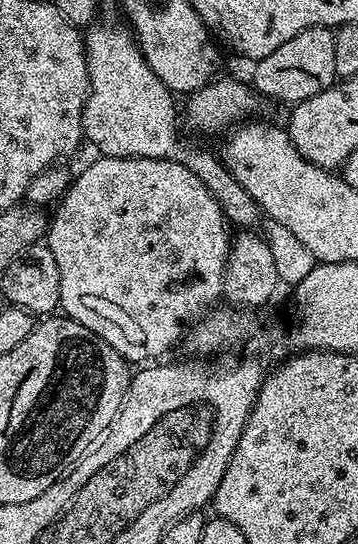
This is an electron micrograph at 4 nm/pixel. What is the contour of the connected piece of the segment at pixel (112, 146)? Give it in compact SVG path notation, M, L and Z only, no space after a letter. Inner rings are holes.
M122 22L98 23L88 26L85 31L87 72L91 86L83 110L86 142L91 142L103 157L168 159L177 161L177 165L185 165L185 169L189 169L189 173L193 173L193 177L197 177L201 185L209 189L217 205L221 205L228 224L240 223L240 228L254 228L254 223L261 219L257 201L245 193L237 177L229 173L216 152L214 155L179 136L175 128L176 96L161 81L161 77L149 69L134 34Z

